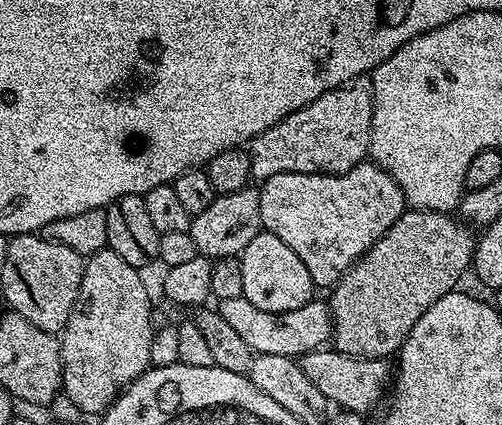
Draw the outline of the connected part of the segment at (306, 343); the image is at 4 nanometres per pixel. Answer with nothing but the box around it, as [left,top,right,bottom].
[219,295,333,358]

